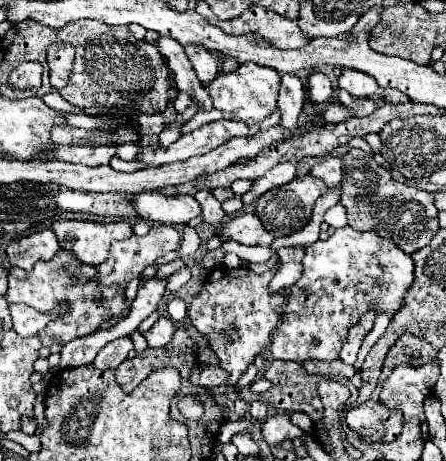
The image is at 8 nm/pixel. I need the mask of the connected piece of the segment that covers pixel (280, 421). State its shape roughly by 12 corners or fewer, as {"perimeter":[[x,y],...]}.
{"perimeter":[[288,413],[272,415],[262,427],[268,445],[296,439],[304,431]]}

